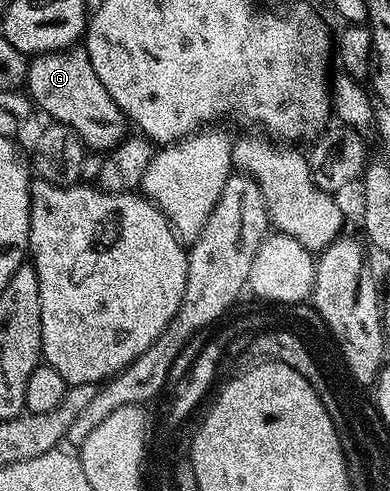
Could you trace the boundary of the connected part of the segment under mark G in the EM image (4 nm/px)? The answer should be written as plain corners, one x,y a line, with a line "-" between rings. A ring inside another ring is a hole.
73,46
63,48
57,52
42,52
33,55
28,60
28,79
26,81
26,91
32,98
33,105
37,109
44,108
44,112
57,124
64,124
84,143
85,149
107,153
109,150
117,148
126,139
124,124
126,117
120,111
120,107
106,94
106,86
98,82
98,74
94,74
94,66
88,57
88,49
84,46

